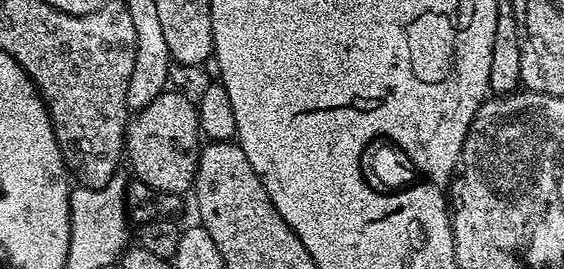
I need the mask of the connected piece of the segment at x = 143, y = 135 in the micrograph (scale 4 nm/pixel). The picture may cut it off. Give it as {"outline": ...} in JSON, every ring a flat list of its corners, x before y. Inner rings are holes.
{"outline":[[166,90,160,92,151,103,140,109,130,119,129,127,125,129,123,137,123,156,129,159,129,168,136,179,146,183,159,192,172,192,185,194,192,189,193,179,197,173,197,163,201,157,203,137,199,118,197,117,197,106,192,99,188,100,181,92]]}

